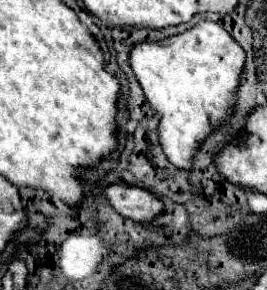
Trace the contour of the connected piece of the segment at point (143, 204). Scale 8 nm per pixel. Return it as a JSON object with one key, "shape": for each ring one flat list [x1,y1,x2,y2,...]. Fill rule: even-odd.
{"shape":[[114,184,104,188,104,196,116,212,136,224,148,224,164,212,162,200,138,186]]}

